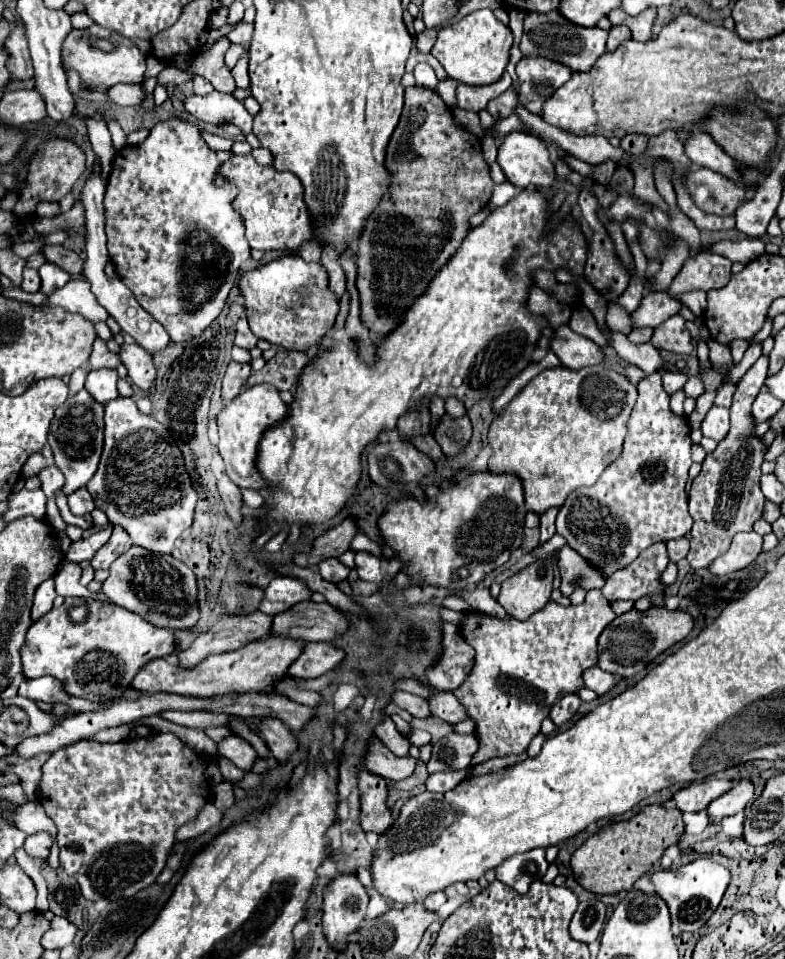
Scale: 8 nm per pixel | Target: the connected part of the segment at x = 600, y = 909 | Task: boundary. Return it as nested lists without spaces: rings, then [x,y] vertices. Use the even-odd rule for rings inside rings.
[[[597,899],[583,901],[583,903],[579,903],[579,907],[571,919],[569,933],[577,941],[585,941],[585,943],[597,941],[603,931],[603,921],[605,921],[605,903],[601,903]]]

